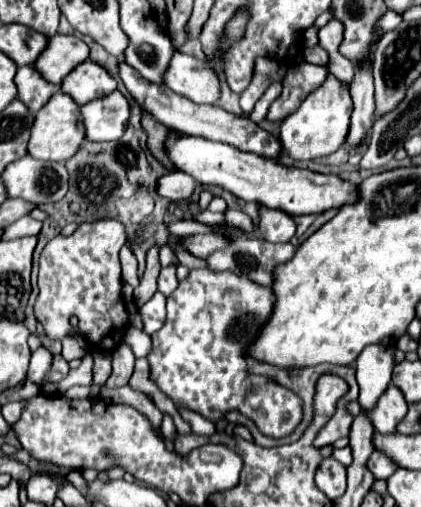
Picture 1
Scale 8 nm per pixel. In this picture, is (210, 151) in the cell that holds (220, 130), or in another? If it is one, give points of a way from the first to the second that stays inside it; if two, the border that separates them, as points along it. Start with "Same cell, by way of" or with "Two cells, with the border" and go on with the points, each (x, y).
Two cells, with the border (172, 132), (231, 144), (242, 152), (251, 152), (264, 158), (276, 159)

